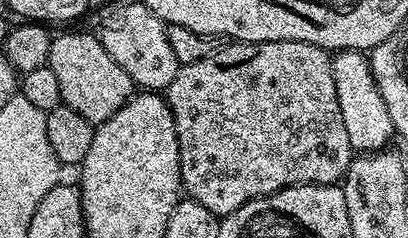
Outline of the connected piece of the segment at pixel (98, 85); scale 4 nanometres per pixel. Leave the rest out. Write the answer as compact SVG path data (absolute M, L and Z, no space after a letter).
M90 31L63 32L51 41L47 67L57 74L57 82L61 86L63 103L69 105L81 118L93 125L104 124L133 95L133 85L129 74L109 58L105 46Z

